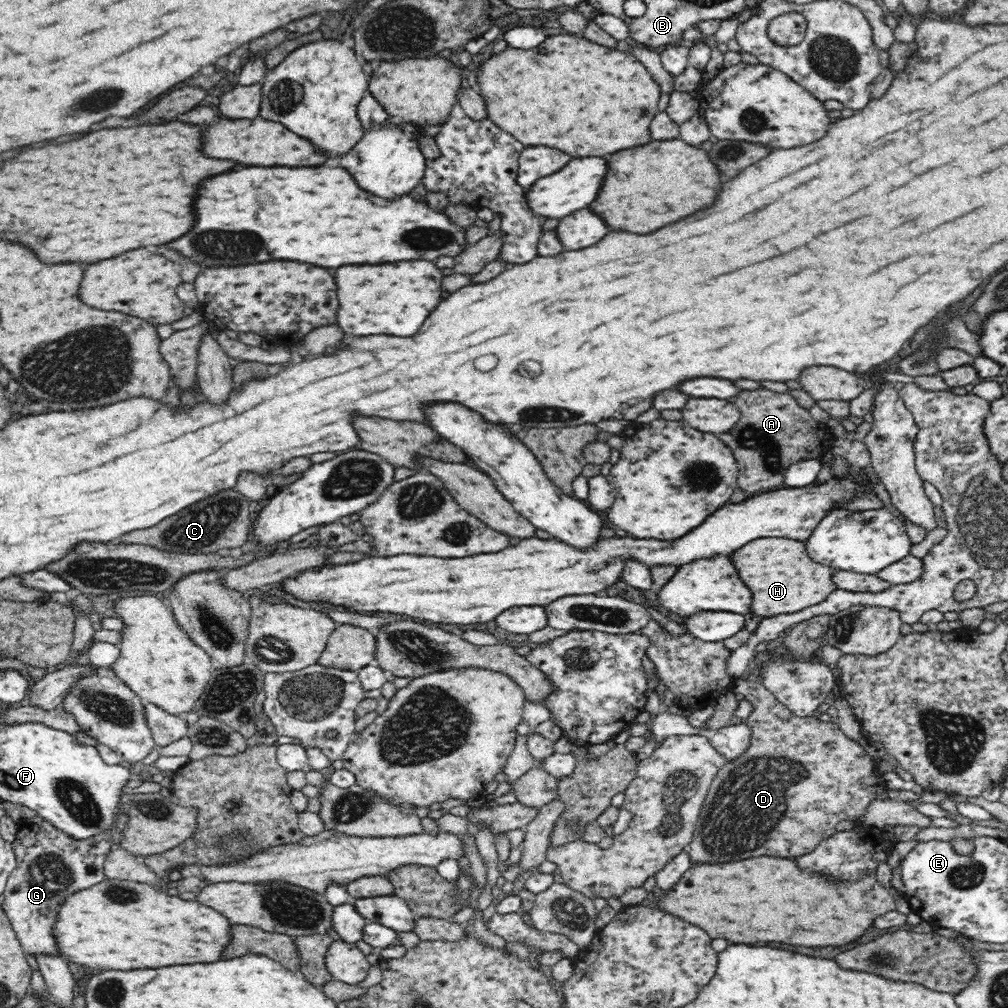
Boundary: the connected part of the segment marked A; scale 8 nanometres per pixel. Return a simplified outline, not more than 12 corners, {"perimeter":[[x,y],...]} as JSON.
{"perimeter":[[742,390],[718,437],[747,495],[782,487],[835,439],[788,393]]}

